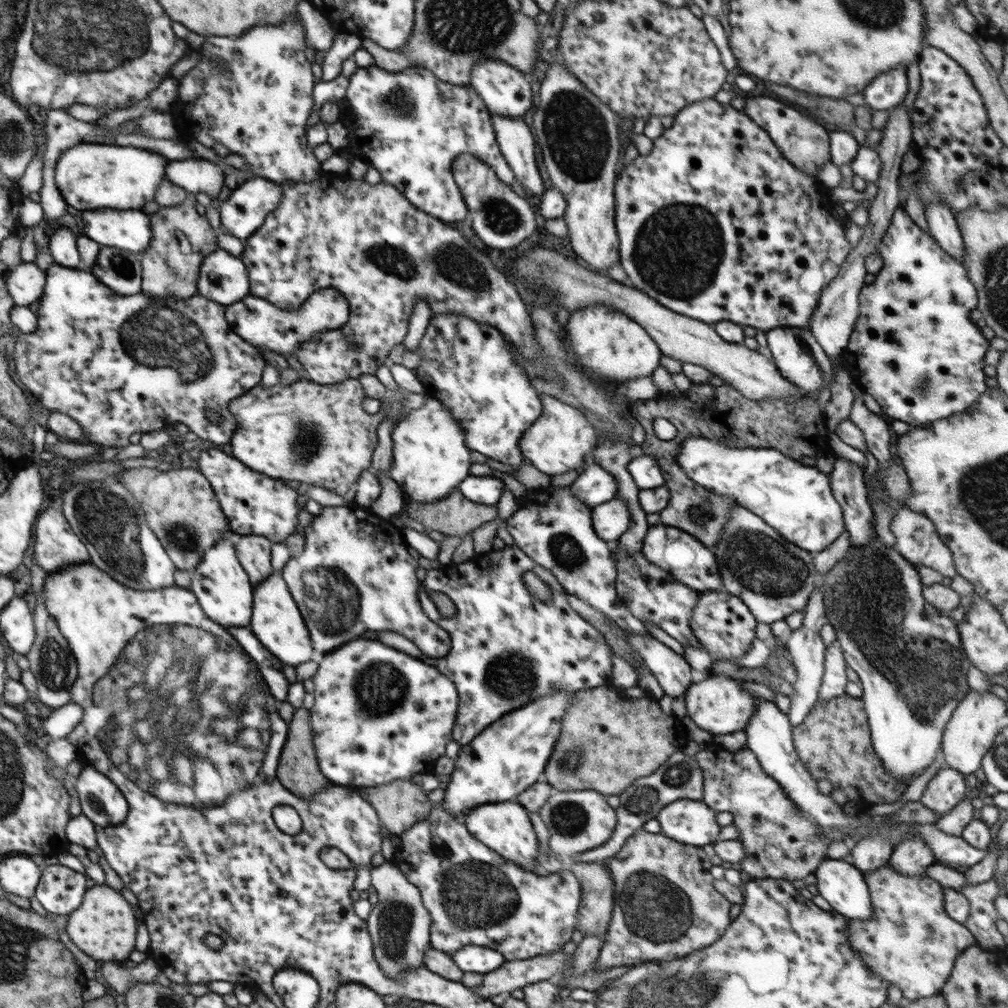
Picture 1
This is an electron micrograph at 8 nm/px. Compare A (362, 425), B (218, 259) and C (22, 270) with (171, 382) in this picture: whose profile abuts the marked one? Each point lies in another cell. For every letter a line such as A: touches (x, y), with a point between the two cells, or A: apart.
A: touches (231, 412)
B: touches (211, 299)
C: touches (43, 285)

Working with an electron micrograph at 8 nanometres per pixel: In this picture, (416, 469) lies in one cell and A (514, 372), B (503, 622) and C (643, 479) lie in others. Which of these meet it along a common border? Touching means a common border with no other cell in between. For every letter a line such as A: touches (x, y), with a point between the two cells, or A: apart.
A: touches (451, 417)
B: apart
C: apart

